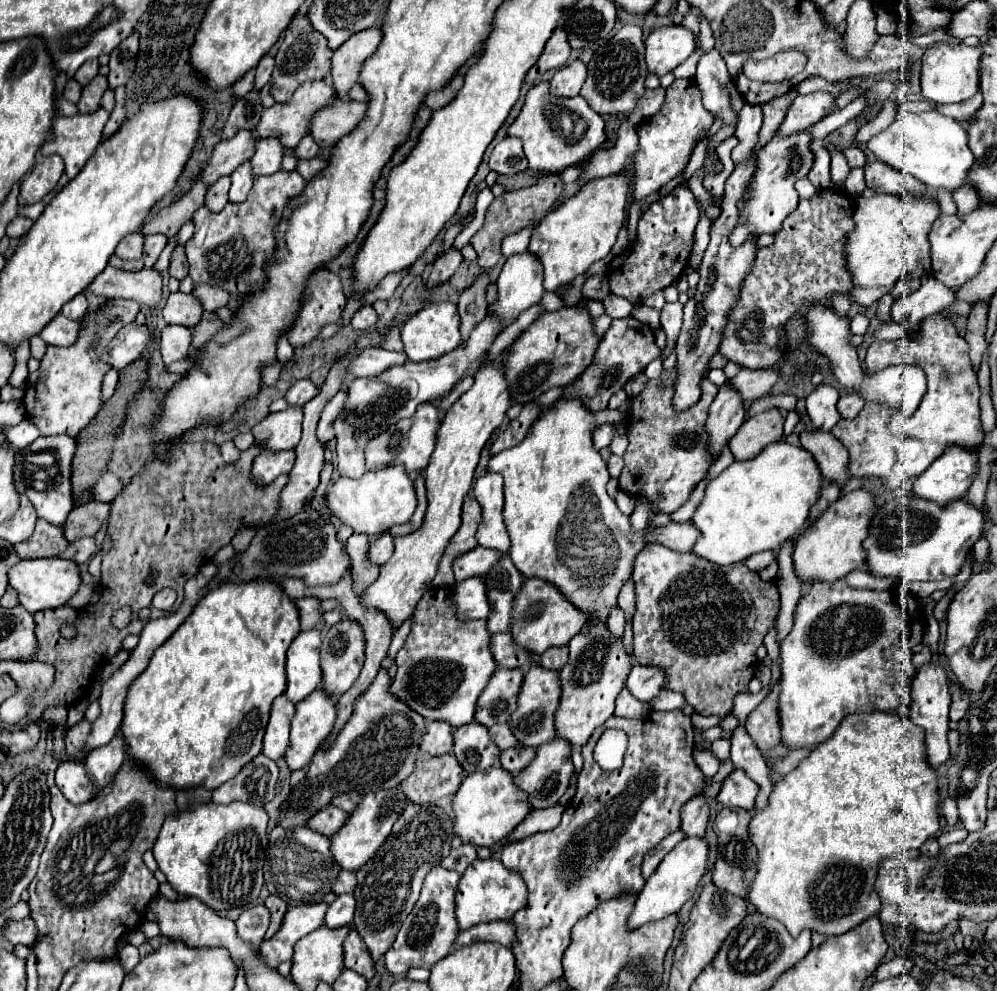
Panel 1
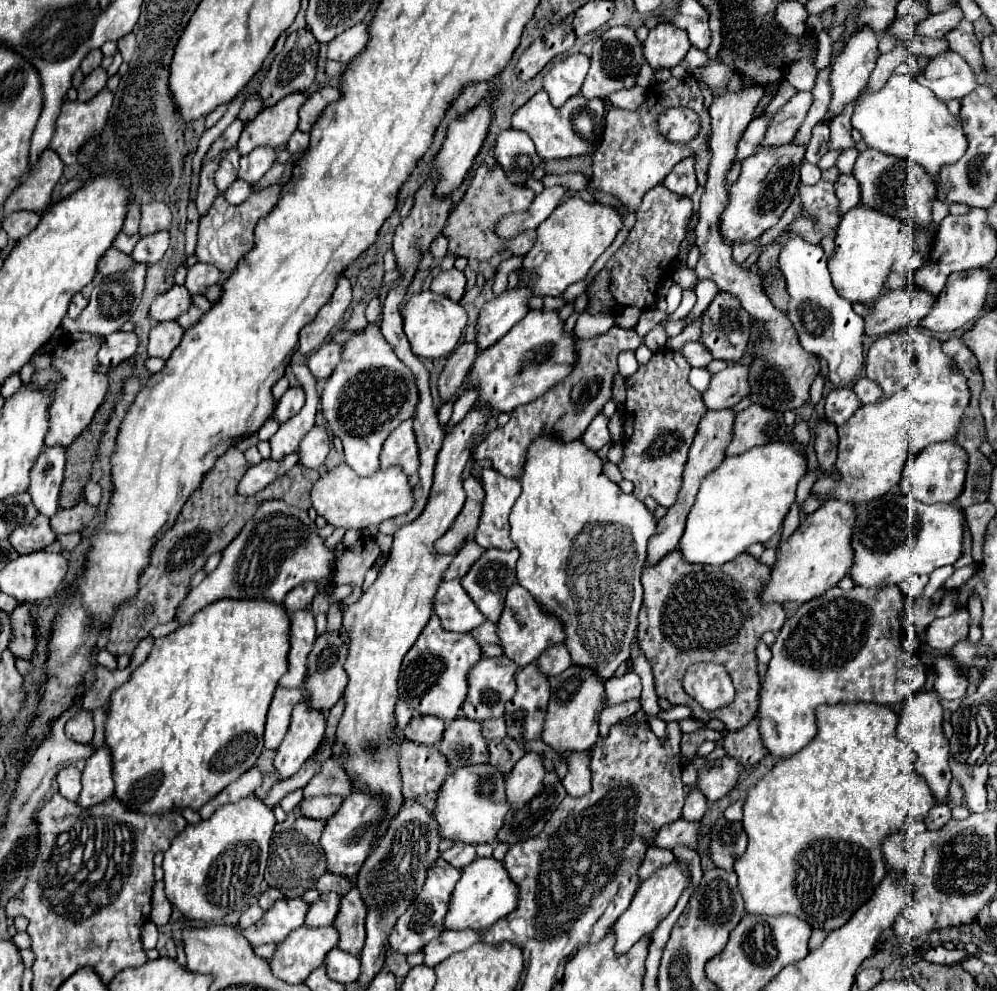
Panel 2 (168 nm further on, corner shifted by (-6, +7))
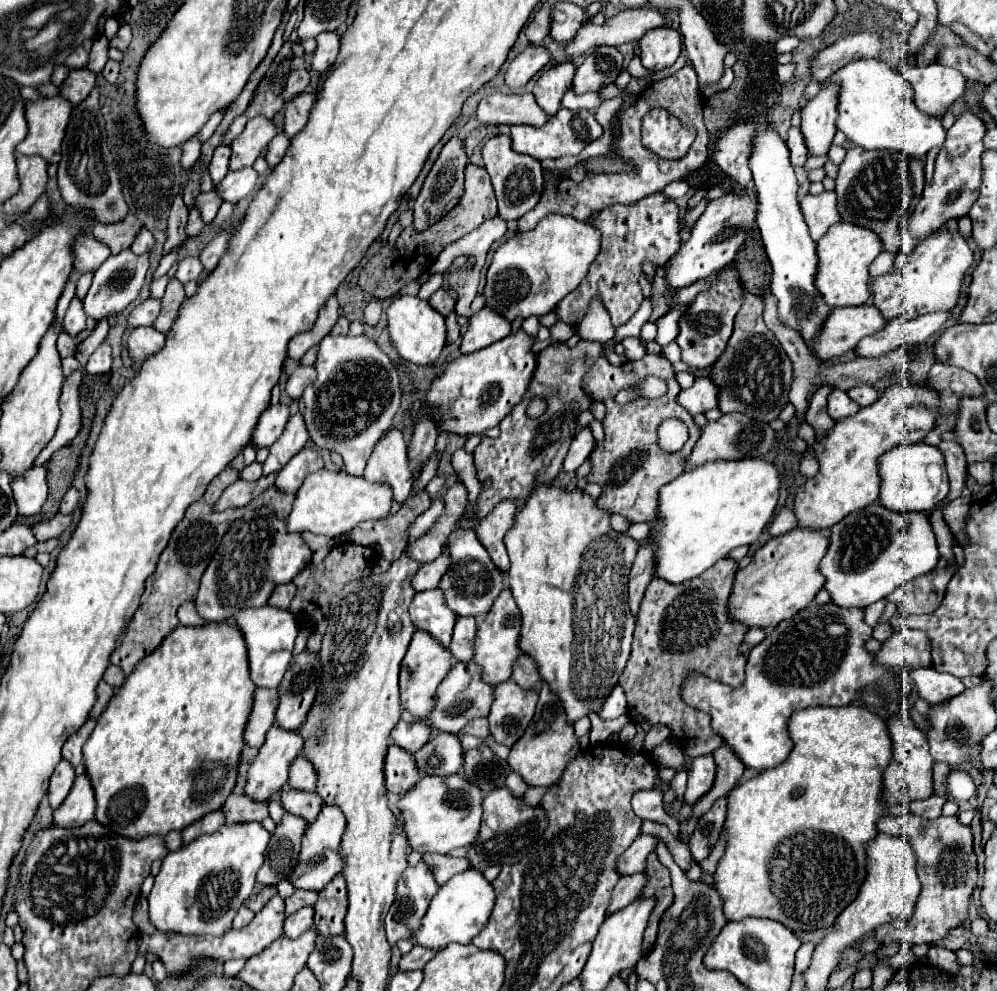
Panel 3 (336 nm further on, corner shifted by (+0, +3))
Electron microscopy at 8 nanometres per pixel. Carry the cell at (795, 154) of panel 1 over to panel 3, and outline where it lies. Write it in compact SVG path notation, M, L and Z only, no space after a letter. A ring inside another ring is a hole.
M744 189L744 193L738 193L738 195L724 195L722 199L710 201L706 211L700 215L700 219L692 227L690 239L682 243L678 253L674 253L664 265L666 269L664 279L668 287L678 291L730 265L730 261L736 257L736 249L740 249L740 241L744 241L744 233L752 229L756 221L754 217L756 217L756 195L750 189Z

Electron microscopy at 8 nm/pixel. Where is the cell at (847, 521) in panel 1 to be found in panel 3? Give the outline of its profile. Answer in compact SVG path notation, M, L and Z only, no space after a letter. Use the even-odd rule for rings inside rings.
M792 529L780 537L772 537L754 553L750 565L736 573L728 597L730 619L758 629L776 627L780 621L792 619L824 587L824 577L818 571L824 549L828 549L828 539L820 531Z

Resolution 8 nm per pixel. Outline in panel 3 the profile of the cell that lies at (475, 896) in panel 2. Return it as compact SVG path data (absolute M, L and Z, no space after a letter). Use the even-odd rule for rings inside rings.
M466 869L438 889L428 905L426 915L420 921L420 929L416 929L416 933L412 935L412 941L428 949L444 949L448 943L468 945L476 937L476 933L480 933L480 929L488 923L492 905L492 885L482 877L482 873L476 873L476 869Z

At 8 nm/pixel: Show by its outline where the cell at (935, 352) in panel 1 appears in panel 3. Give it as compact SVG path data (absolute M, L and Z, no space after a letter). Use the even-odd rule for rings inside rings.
M909 380L905 382L905 385L890 385L874 405L860 409L844 421L836 421L828 433L816 435L812 453L820 471L812 479L806 479L800 491L796 489L794 515L798 519L798 527L812 531L830 529L846 515L874 503L880 491L878 457L900 443L922 441L934 427L938 417L938 393L924 385L916 387Z

